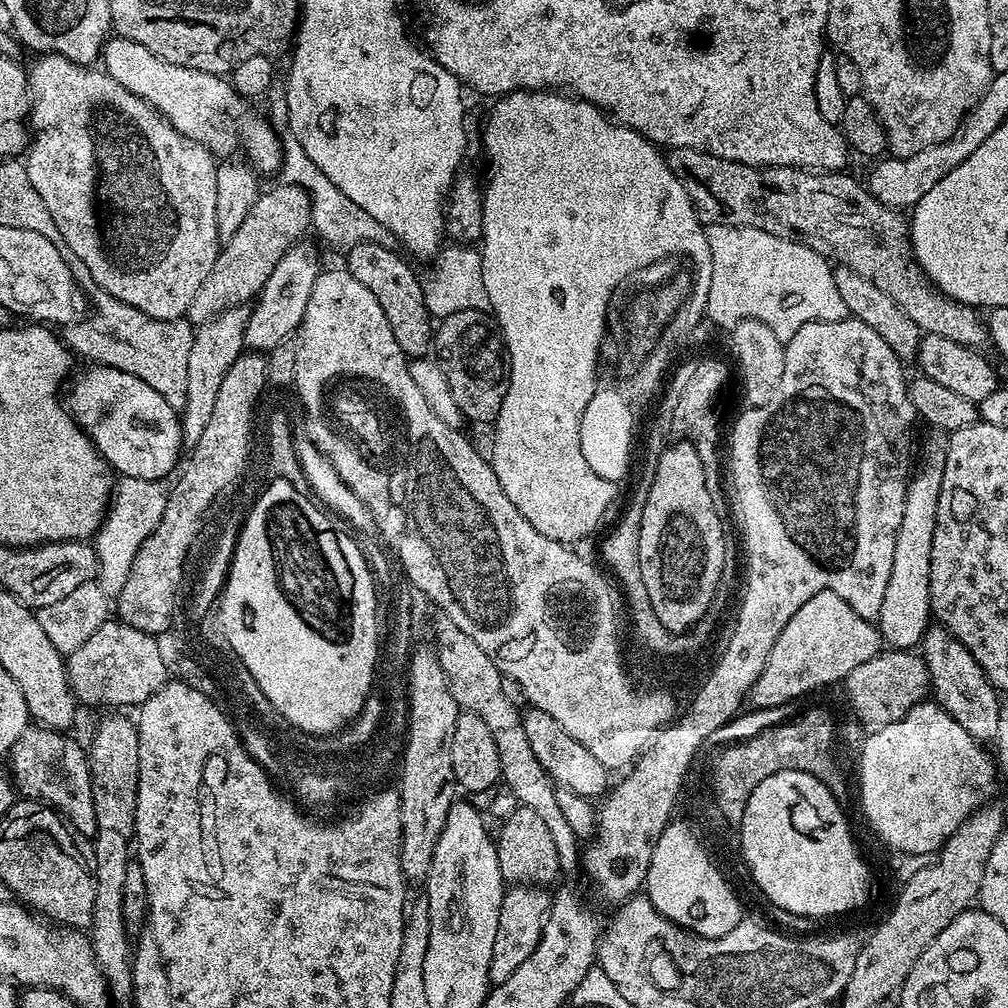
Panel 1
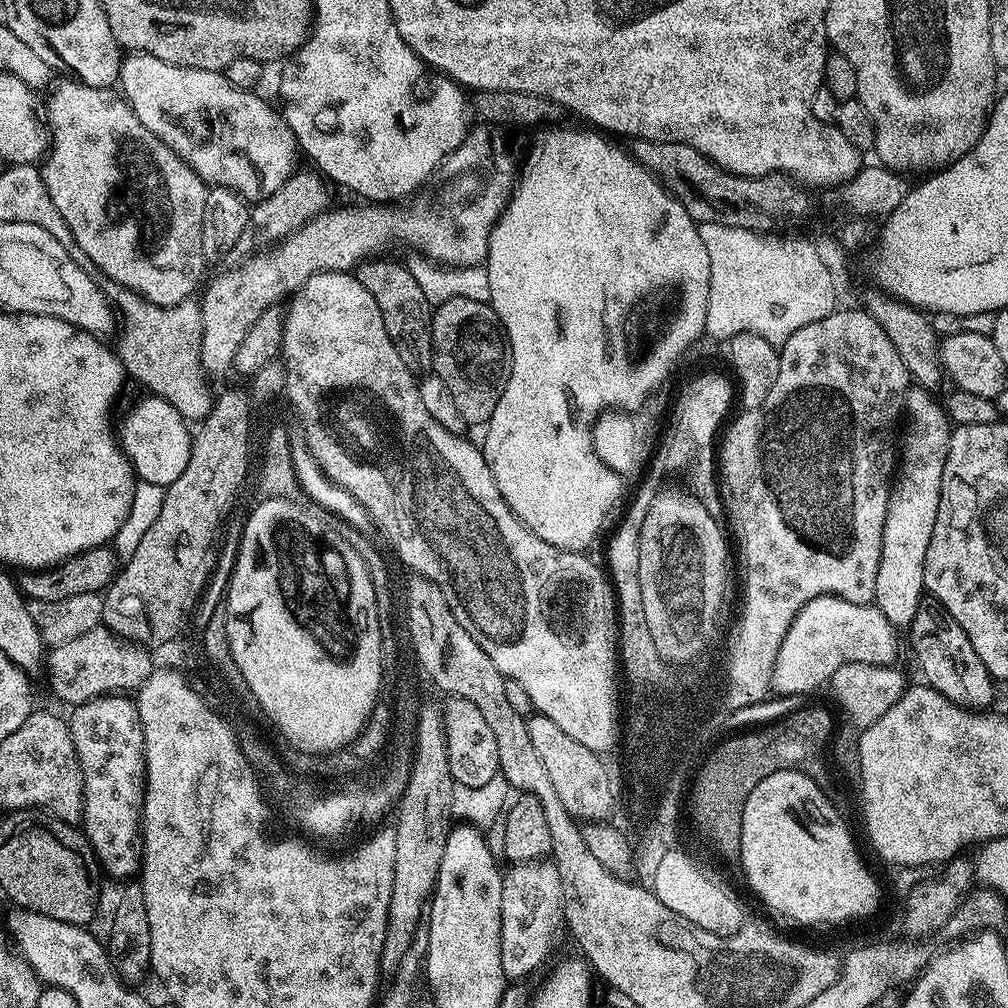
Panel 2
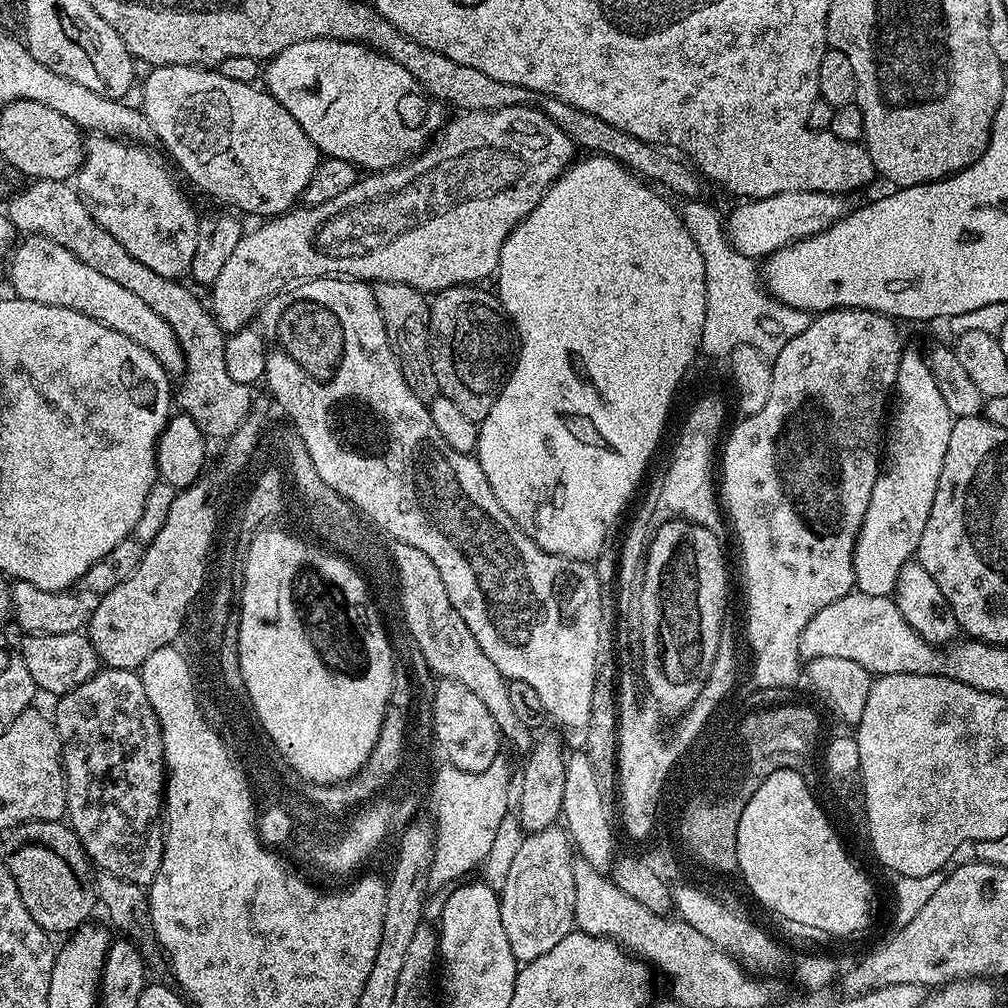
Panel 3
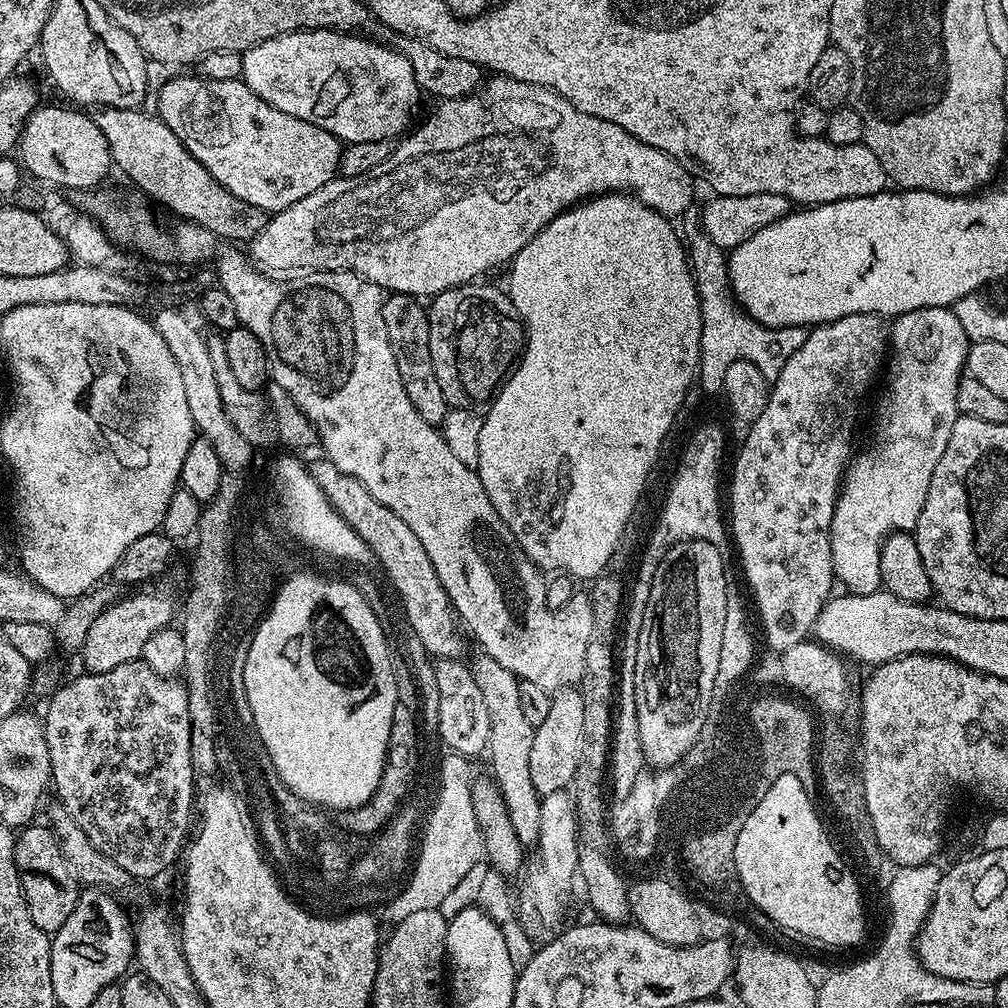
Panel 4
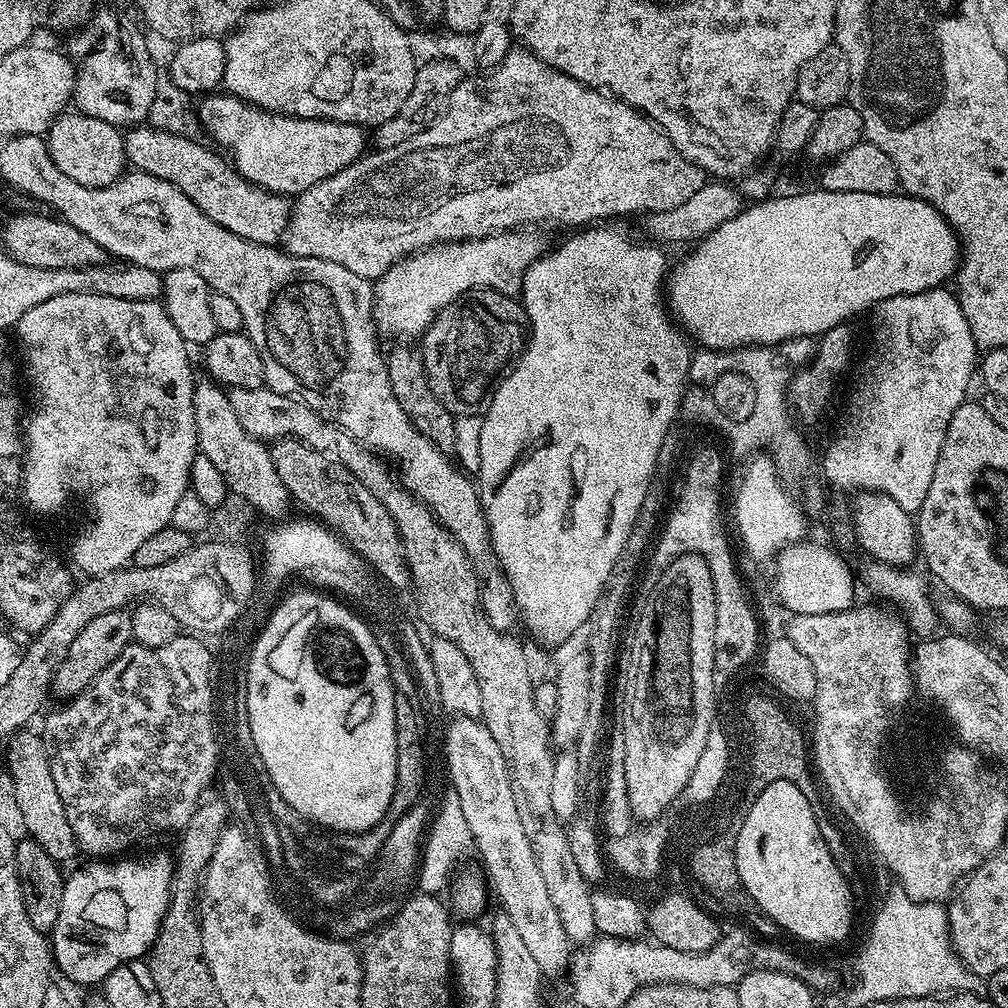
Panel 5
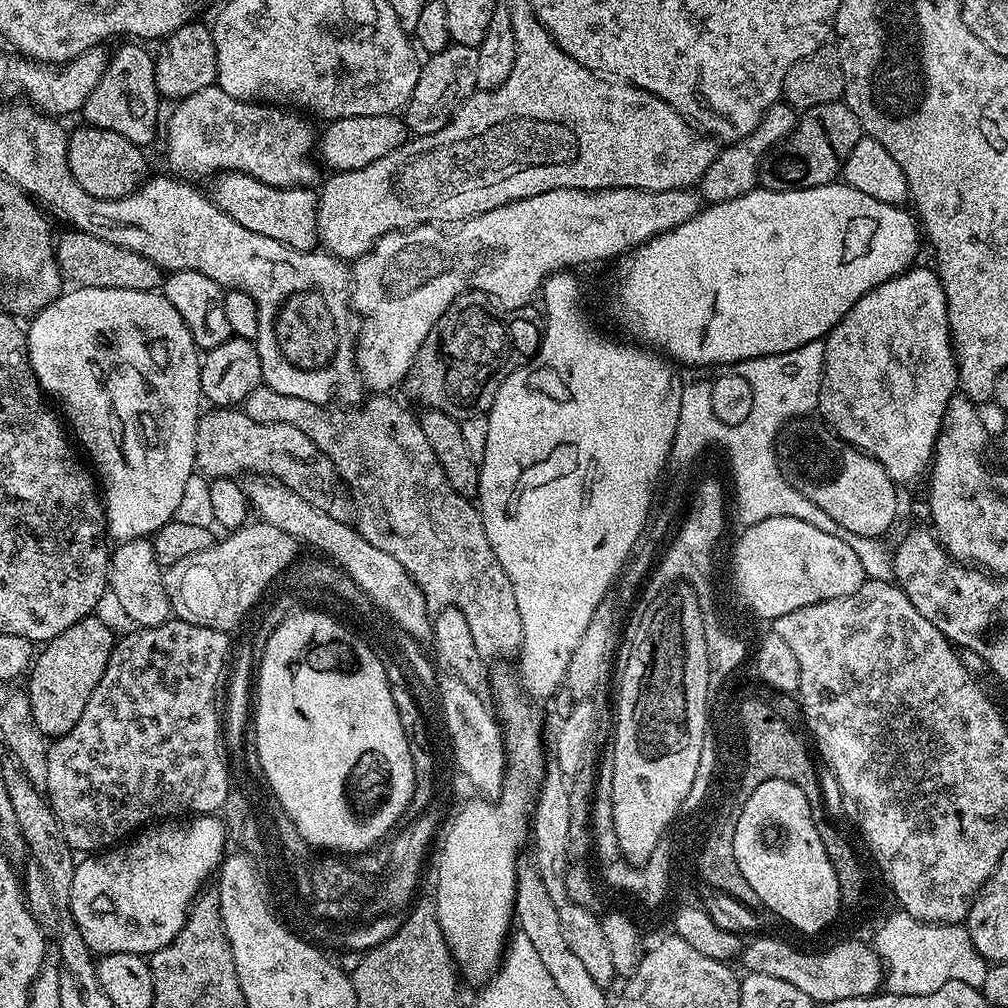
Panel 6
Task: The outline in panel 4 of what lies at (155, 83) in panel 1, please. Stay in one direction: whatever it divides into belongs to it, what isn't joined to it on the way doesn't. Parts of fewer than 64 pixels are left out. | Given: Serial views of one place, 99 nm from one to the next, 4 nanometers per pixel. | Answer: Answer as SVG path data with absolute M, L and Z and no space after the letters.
M199 74L176 76L161 86L160 93L156 96L156 108L155 111L158 113L160 121L166 126L170 126L170 130L174 130L174 134L178 134L178 142L182 142L182 146L186 146L186 150L190 150L190 154L202 166L206 166L206 170L218 183L226 190L230 190L230 194L234 194L234 198L242 198L242 202L250 202L250 206L258 206L266 214L281 212L286 206L294 206L294 202L298 202L298 198L306 198L306 194L314 194L314 190L318 190L318 186L326 186L326 182L336 179L338 175L342 141L334 134L322 130L322 126L302 122L302 118L294 118L294 114L286 114L286 110L278 110L274 106L270 106L262 98L258 98L258 94L254 94L250 90L250 86L244 84L243 79L218 82L217 80L206 80Z

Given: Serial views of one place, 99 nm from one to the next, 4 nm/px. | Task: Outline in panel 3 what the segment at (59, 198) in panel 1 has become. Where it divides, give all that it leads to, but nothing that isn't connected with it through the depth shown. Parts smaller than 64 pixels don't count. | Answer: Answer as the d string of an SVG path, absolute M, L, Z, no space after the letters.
M89 135L84 145L84 160L74 177L74 187L94 222L109 232L135 260L142 262L142 266L150 266L150 270L162 278L180 280L183 272L185 275L192 266L194 242L198 240L198 212L192 209L163 160L144 147L148 146L115 136Z

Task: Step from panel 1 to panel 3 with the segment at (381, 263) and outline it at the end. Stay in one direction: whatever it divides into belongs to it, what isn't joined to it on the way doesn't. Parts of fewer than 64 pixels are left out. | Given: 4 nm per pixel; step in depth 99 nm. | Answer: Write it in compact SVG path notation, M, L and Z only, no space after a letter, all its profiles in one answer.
M375 281L371 285L374 302L378 302L378 310L382 314L382 322L386 326L386 334L390 346L396 352L396 360L400 363L402 378L406 378L406 386L418 394L418 398L431 402L440 396L438 378L434 378L432 365L432 348L428 345L428 327L430 326L430 300L425 293L414 286L406 286L402 282Z

